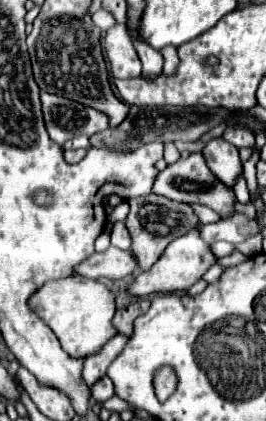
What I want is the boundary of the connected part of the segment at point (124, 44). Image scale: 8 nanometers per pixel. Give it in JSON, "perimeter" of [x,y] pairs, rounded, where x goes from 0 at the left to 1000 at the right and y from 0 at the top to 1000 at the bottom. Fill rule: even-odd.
{"perimeter":[[[474,57],[421,62],[391,86],[391,119],[414,147],[414,166],[429,185],[504,185],[526,181],[534,152],[519,147],[519,128],[496,109]]]}

